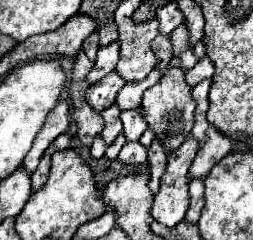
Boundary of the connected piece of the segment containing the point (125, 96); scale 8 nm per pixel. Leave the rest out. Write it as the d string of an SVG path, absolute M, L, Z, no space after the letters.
M155 68L149 72L149 76L141 82L127 82L119 94L117 94L117 106L121 110L131 110L131 108L139 108L141 106L141 96L147 88L151 88L153 84L157 84L161 80L161 72Z

